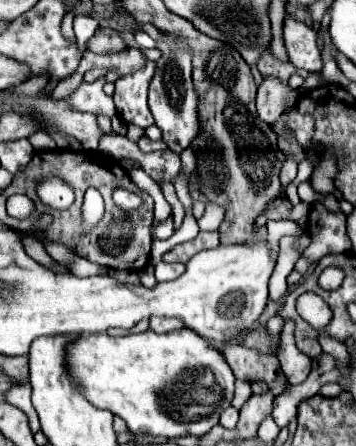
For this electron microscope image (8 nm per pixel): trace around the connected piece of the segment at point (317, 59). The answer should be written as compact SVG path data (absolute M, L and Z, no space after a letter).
M286 19L284 21L284 45L290 63L298 69L320 71L322 57L318 49L318 31L306 23Z

